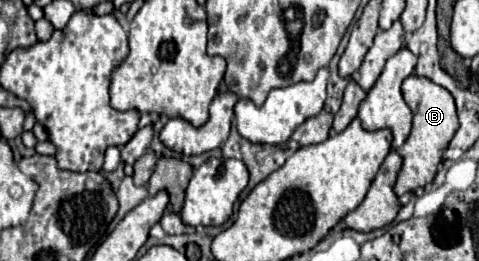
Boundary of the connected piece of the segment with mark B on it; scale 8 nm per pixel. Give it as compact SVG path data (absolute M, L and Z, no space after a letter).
M412 74L402 82L402 94L404 94L406 104L410 106L410 110L414 114L414 124L412 124L412 132L406 138L404 146L396 150L404 160L402 170L398 174L398 180L396 180L396 186L394 186L396 196L402 196L406 192L414 192L414 190L418 190L434 180L438 164L442 160L442 154L458 130L458 116L456 116L454 98L446 88L434 84L428 78L420 78L420 76Z

